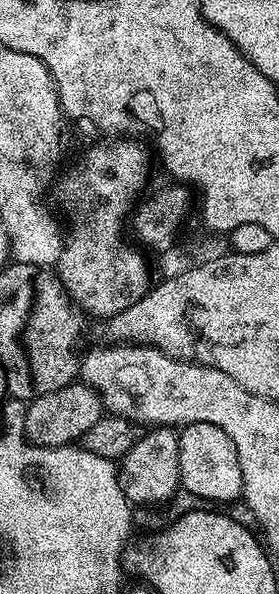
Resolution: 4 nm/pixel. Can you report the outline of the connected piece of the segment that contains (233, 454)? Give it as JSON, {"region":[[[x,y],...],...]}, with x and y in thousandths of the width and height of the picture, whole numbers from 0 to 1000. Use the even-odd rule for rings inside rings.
{"region":[[[706,710],[667,715],[642,727],[642,811],[652,827],[688,828],[728,842],[774,842],[785,852],[810,852],[853,843],[871,833],[871,793],[849,771],[849,751],[835,751],[835,737],[792,724],[792,717],[763,717],[749,710]]]}

